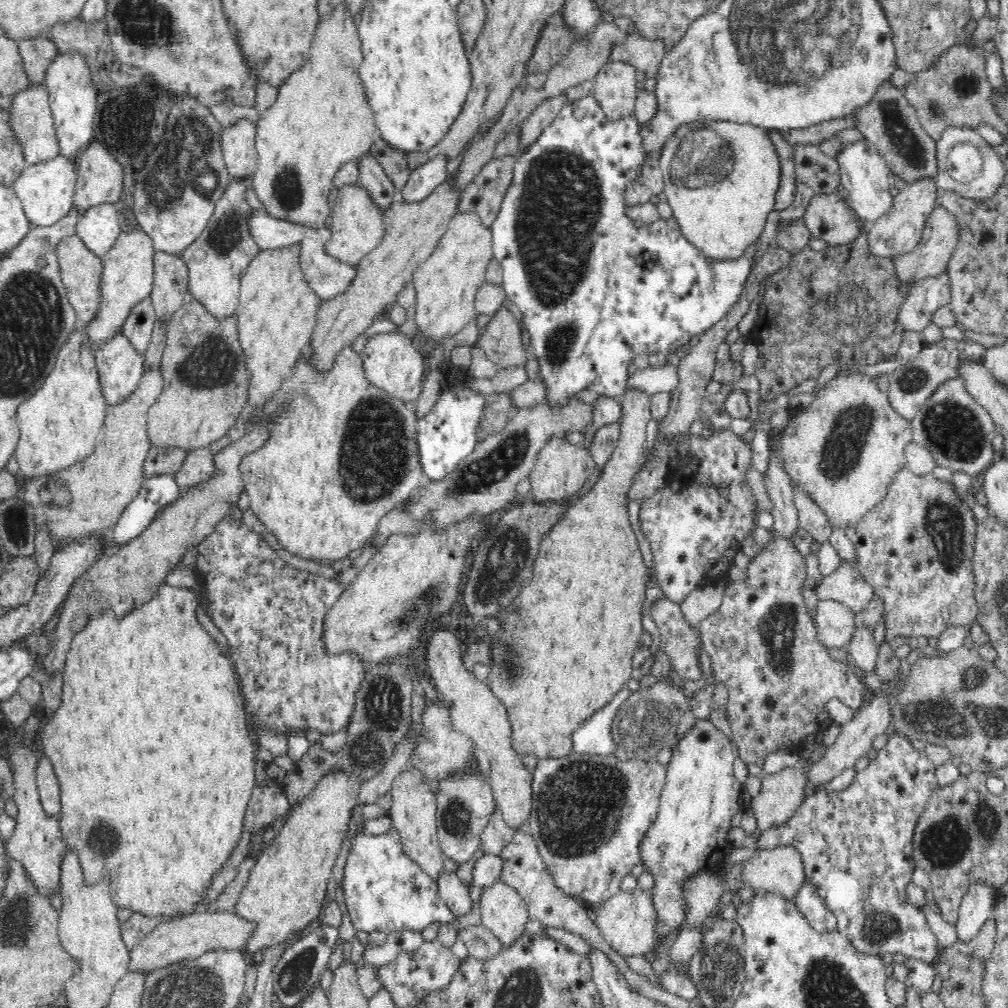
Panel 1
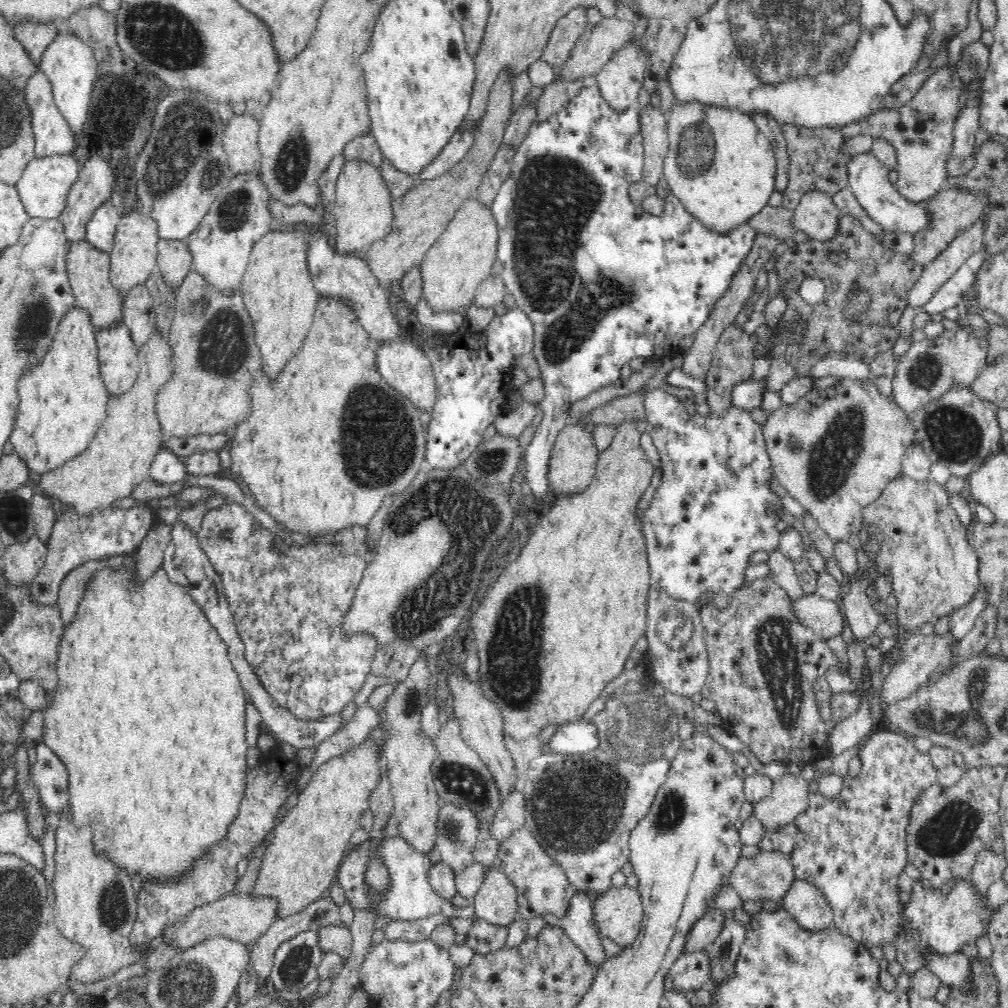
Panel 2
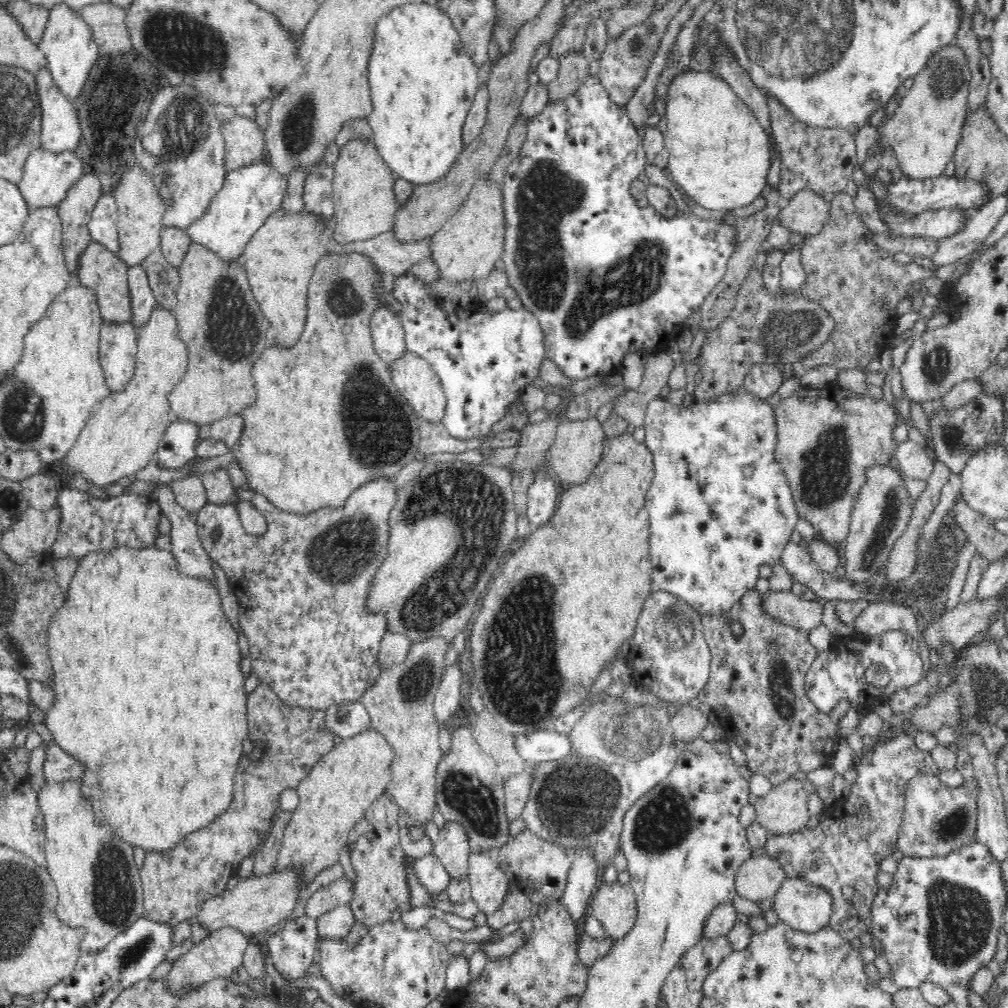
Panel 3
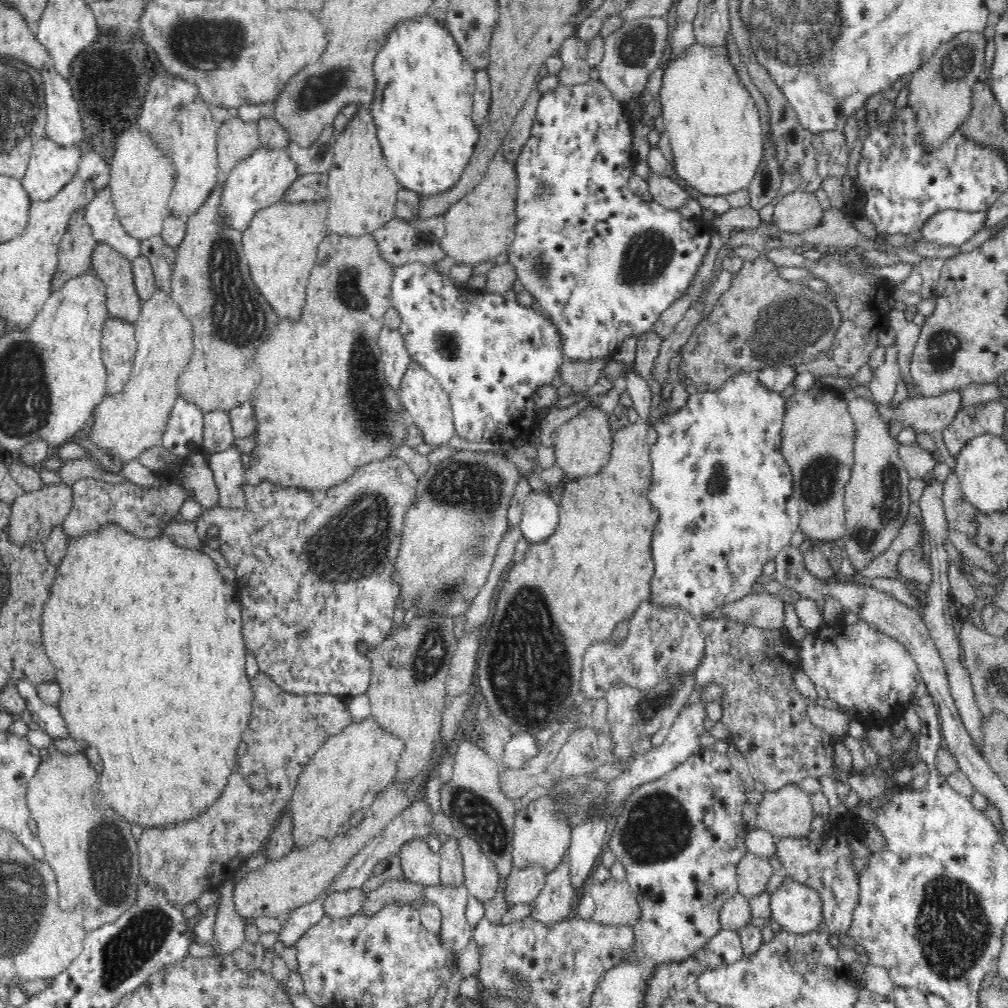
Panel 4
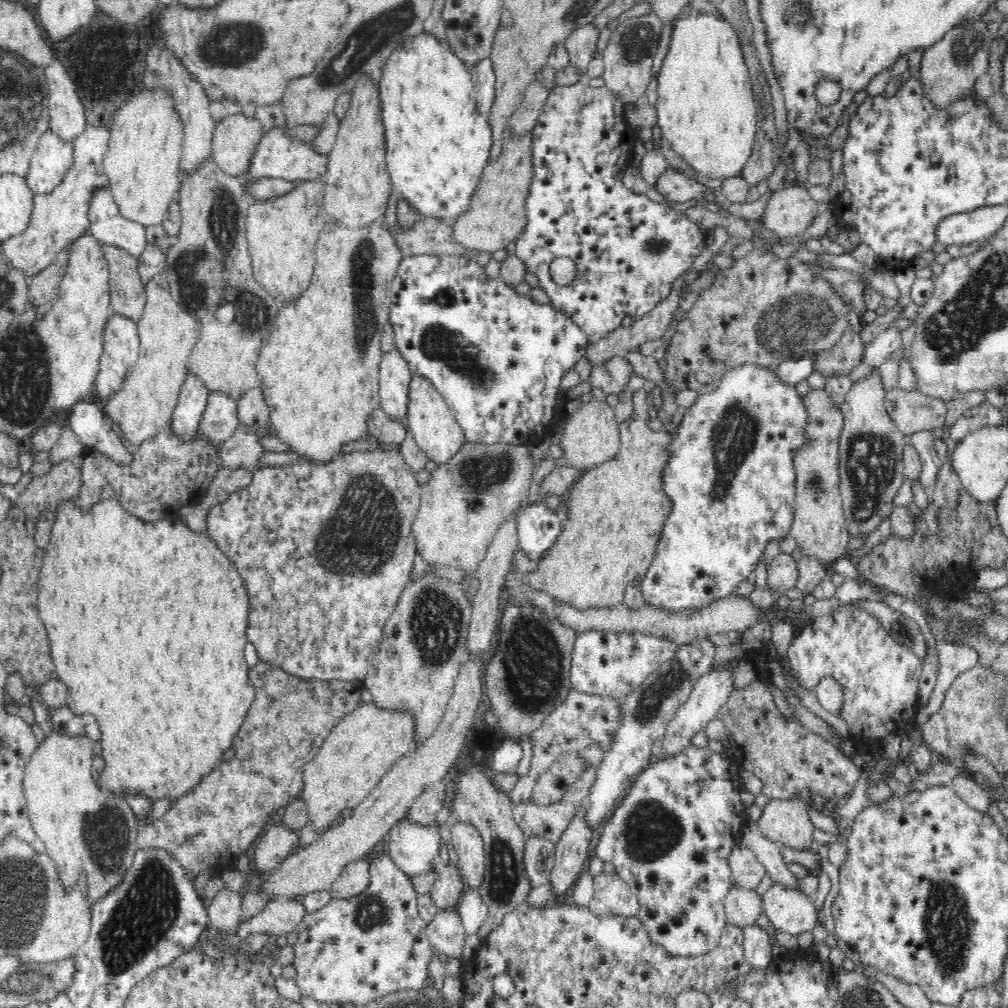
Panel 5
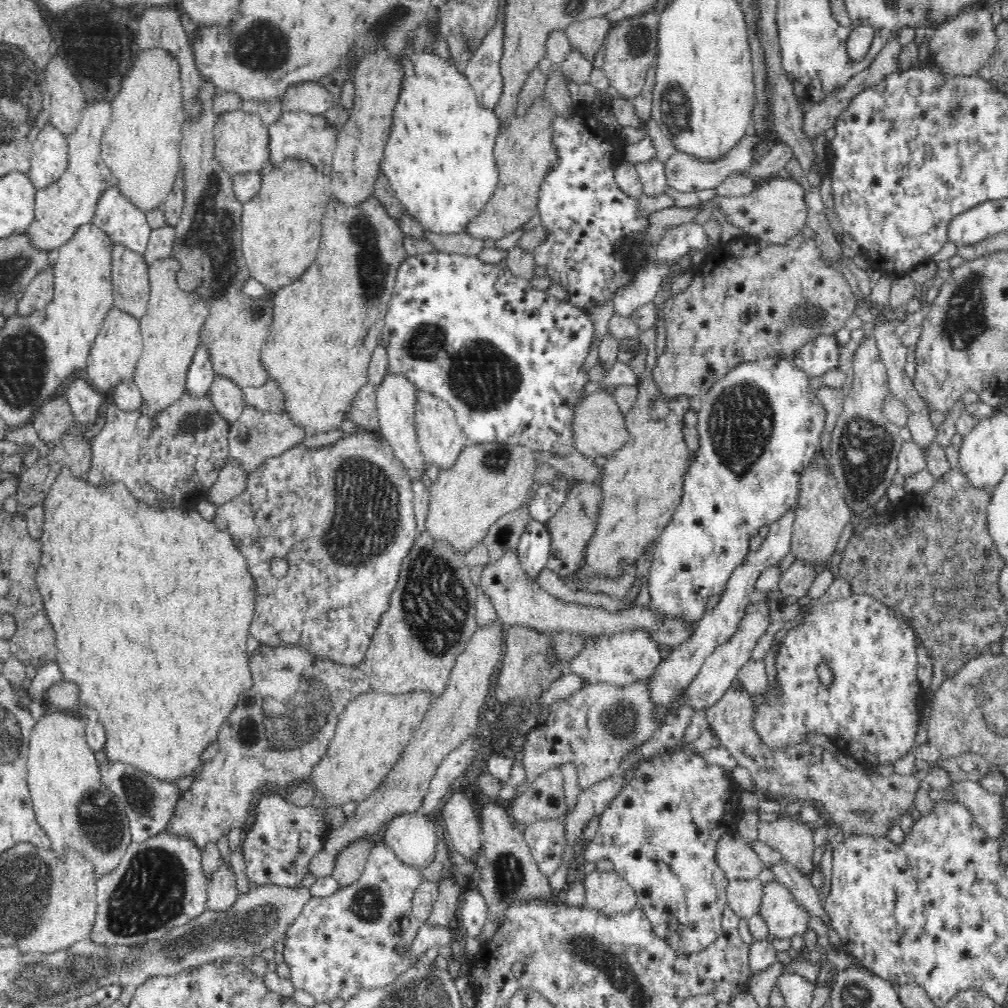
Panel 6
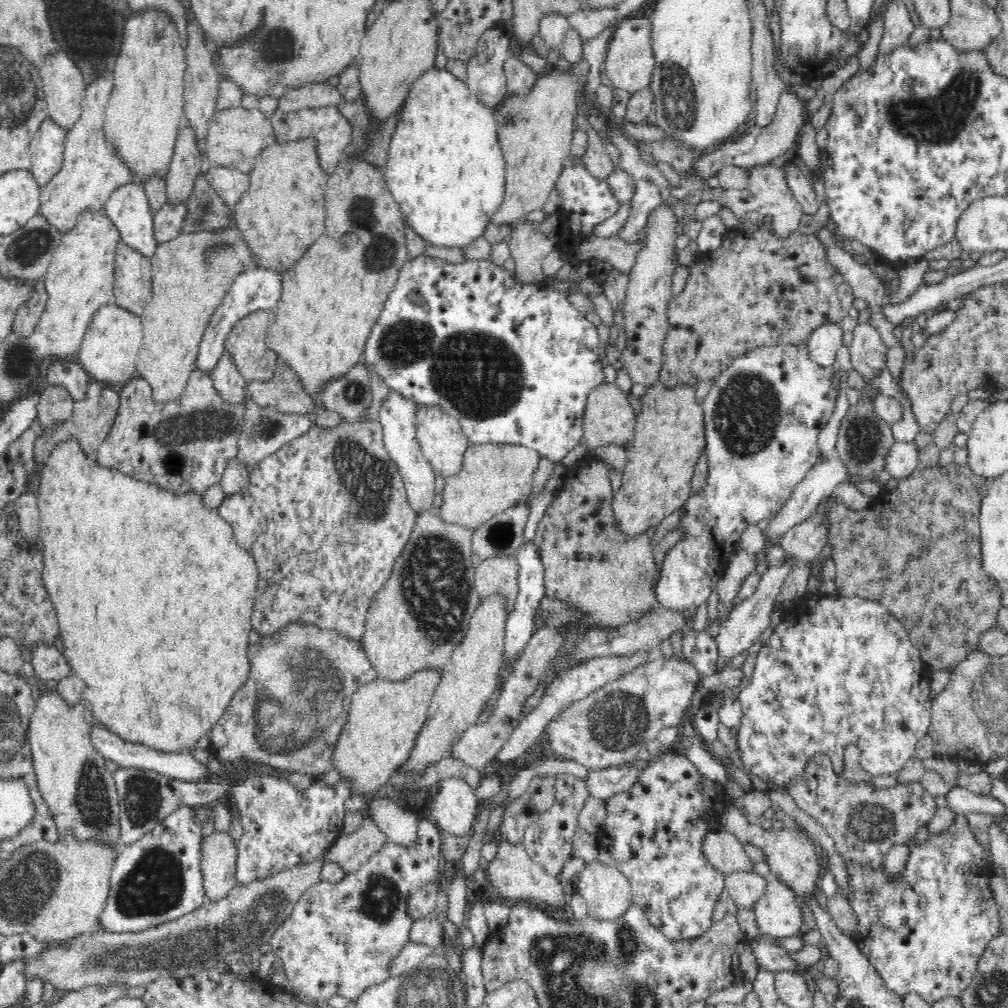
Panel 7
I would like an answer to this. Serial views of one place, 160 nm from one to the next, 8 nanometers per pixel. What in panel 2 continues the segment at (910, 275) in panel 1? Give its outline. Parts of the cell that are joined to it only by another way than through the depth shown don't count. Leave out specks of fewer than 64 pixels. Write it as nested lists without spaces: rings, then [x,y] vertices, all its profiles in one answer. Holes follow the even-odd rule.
[[[948,186],[943,187],[935,197],[929,199],[925,204],[932,213],[932,222],[930,222],[930,228],[913,235],[914,252],[911,254],[912,260],[924,263],[924,266],[936,258],[936,255],[947,247],[947,244],[958,232],[970,226],[980,215],[986,212],[986,208],[990,206],[990,197],[984,196],[976,190]]]

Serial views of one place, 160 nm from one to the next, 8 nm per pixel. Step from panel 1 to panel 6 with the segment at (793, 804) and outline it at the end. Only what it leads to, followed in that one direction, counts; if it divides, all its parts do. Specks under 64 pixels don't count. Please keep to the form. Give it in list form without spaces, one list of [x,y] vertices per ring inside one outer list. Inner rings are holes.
[[[779,816],[774,821],[760,821],[755,826],[757,830],[757,840],[766,844],[770,849],[780,852],[781,862],[797,869],[804,875],[811,876],[814,866],[814,846],[812,838],[813,829],[797,817]]]

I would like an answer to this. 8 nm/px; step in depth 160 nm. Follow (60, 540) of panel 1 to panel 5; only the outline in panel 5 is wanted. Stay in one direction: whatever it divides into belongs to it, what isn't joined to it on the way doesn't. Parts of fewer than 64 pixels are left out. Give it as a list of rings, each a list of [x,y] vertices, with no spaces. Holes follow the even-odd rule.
[[[152,277],[144,289],[146,306],[140,322],[137,322],[137,333],[142,342],[139,357],[120,392],[102,402],[104,415],[118,424],[123,437],[136,446],[156,436],[172,417],[186,376],[190,373],[190,354],[197,345],[202,328],[200,320],[182,310],[176,299],[172,298],[162,277]]]

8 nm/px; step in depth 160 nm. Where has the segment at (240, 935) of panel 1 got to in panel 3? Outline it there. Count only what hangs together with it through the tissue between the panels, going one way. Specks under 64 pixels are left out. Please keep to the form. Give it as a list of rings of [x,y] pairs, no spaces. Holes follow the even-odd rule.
[[[288,866],[284,869],[273,869],[262,876],[252,875],[246,880],[240,880],[232,890],[226,890],[222,895],[204,902],[193,921],[201,922],[211,933],[224,926],[232,926],[248,937],[266,932],[272,926],[284,923],[292,914],[294,904],[300,900],[305,876],[301,868],[306,867]]]

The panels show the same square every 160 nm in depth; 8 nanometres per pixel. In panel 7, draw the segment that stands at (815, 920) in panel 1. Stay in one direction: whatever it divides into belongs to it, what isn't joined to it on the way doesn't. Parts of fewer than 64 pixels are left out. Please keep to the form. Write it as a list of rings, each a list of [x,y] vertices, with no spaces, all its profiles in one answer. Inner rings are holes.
[[[774,878],[768,881],[767,892],[754,904],[752,909],[756,913],[760,935],[768,934],[774,940],[782,940],[782,938],[790,938],[792,935],[799,934],[801,930],[803,916],[796,895],[791,889],[788,889],[788,886]]]

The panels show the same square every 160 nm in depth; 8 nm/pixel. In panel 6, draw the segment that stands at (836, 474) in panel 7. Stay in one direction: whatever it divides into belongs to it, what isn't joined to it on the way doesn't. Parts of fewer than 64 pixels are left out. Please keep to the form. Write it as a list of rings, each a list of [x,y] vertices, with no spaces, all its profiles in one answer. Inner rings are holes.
[[[798,505],[792,506],[780,520],[772,522],[768,525],[768,534],[762,540],[762,545],[758,550],[748,551],[745,554],[745,559],[738,566],[732,569],[731,575],[726,581],[725,587],[722,589],[722,598],[718,600],[718,604],[711,611],[705,611],[703,617],[699,620],[699,624],[694,635],[678,646],[678,649],[671,650],[670,654],[662,660],[654,669],[652,680],[650,680],[650,692],[656,702],[662,706],[660,708],[660,718],[666,719],[666,710],[664,706],[676,698],[676,694],[684,692],[689,688],[691,682],[696,678],[702,663],[710,656],[716,647],[728,640],[728,637],[735,632],[738,623],[745,613],[746,605],[752,602],[757,593],[754,588],[756,579],[766,568],[775,566],[781,559],[790,552],[790,541],[793,533],[794,522],[796,521],[796,512]]]

